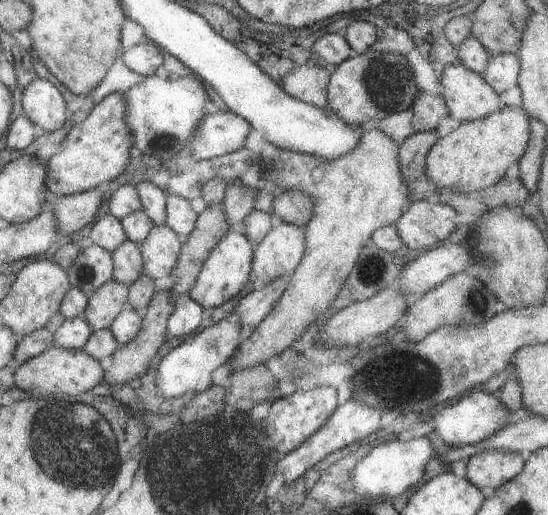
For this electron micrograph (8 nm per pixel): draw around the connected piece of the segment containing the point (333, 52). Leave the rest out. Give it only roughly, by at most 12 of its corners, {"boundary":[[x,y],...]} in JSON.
{"boundary":[[340,32],[309,47],[313,66],[336,66],[351,54]]}

